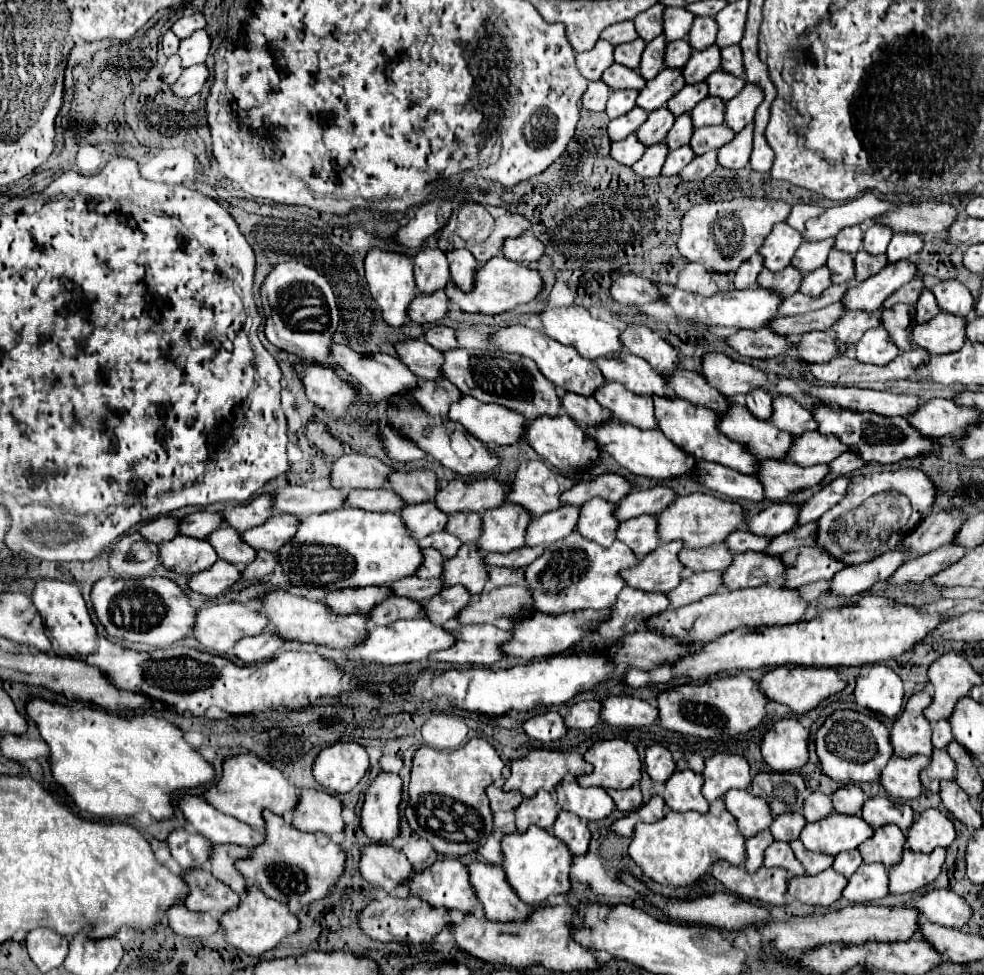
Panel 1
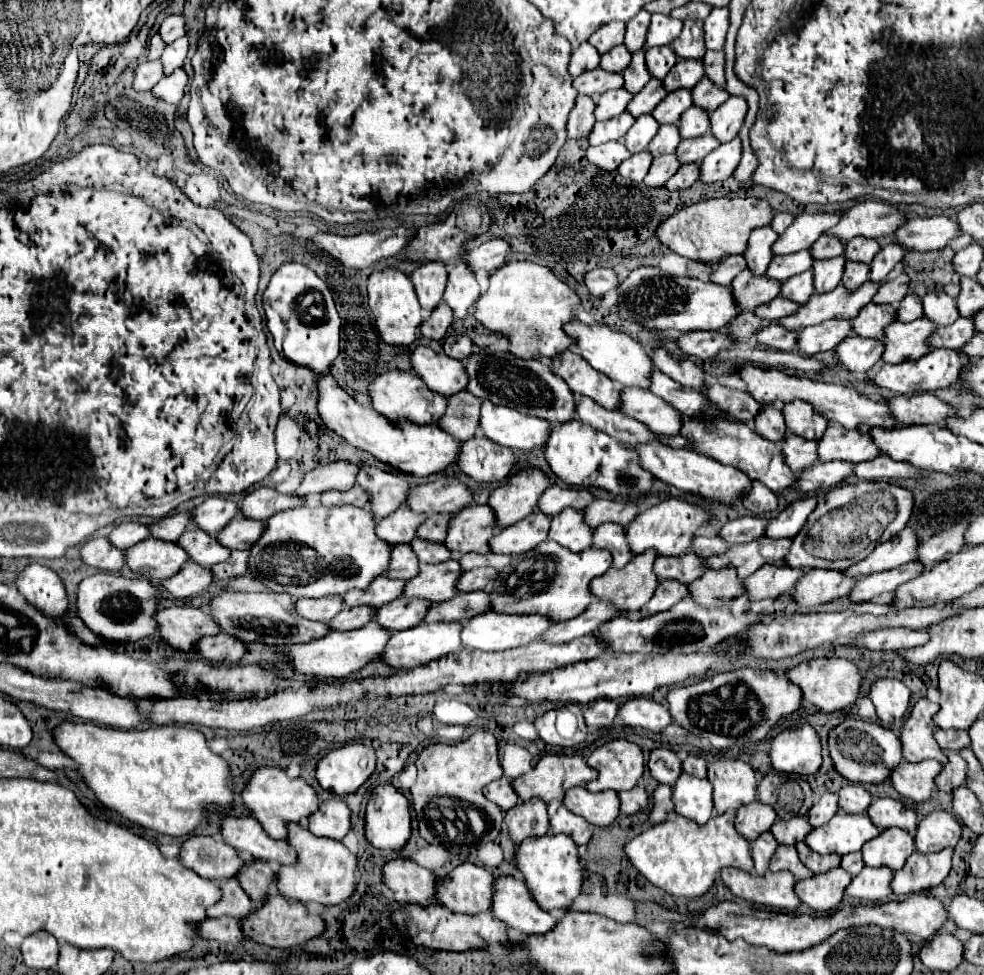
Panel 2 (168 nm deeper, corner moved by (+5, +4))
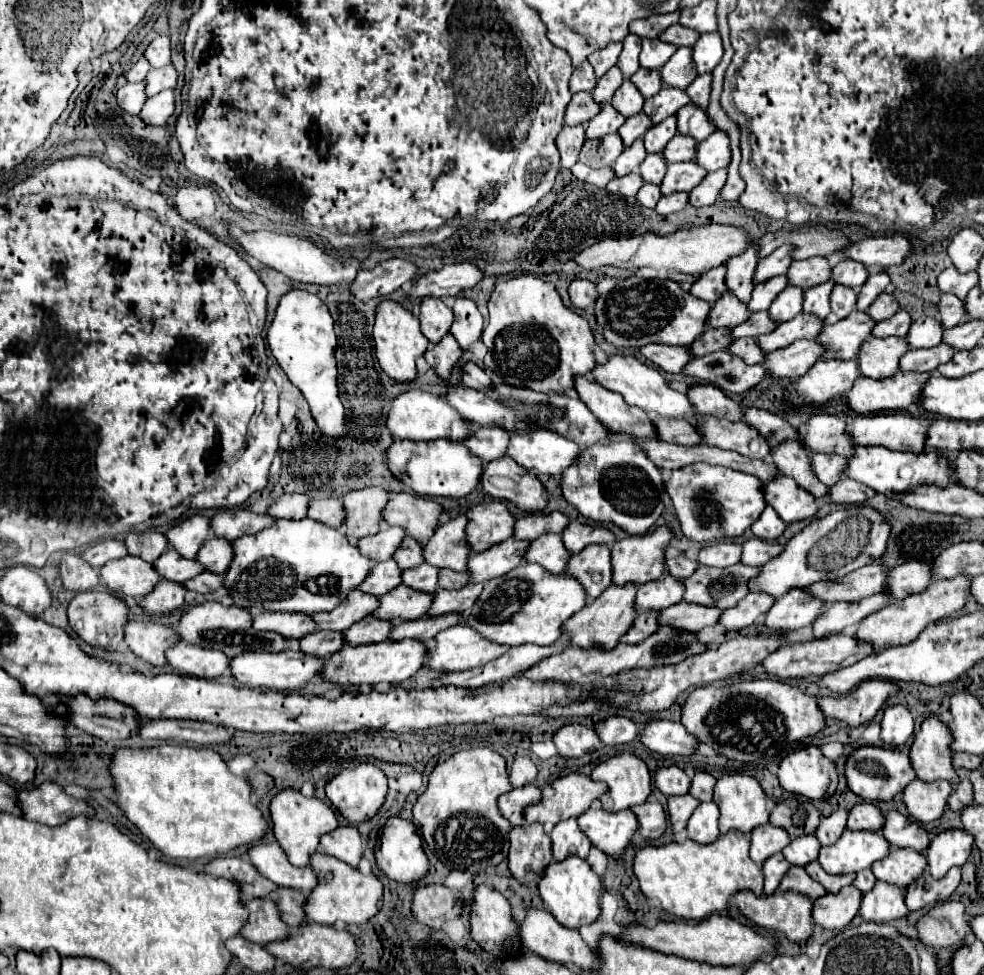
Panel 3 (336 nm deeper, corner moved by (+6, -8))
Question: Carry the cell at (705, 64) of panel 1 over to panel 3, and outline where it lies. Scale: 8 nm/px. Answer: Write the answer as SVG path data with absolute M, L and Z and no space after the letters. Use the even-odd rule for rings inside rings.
M663 87L655 97L647 99L643 105L643 113L649 115L651 123L657 125L663 119L675 115L683 105L687 105L687 93L681 89L667 89Z

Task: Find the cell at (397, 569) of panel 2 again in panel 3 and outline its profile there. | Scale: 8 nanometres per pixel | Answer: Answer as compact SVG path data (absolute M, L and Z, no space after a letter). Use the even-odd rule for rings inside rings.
M389 559L389 561L373 565L371 571L369 571L369 575L367 575L367 579L359 585L359 589L363 593L381 597L387 591L395 589L399 583L401 583L401 571L399 571L397 563L393 559Z

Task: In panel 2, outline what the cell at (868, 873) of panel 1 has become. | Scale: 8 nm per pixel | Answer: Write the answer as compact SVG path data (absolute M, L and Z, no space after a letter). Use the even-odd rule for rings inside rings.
M864 867L852 883L846 887L846 895L858 897L862 901L872 901L880 903L886 901L892 895L890 889L890 879L892 879L892 869L888 867Z

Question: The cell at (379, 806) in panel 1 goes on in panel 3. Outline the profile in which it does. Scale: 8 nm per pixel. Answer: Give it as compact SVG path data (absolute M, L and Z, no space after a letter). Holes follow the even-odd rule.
M391 817L387 821L387 825L381 829L381 837L379 837L377 847L375 847L375 857L377 857L379 869L389 879L403 883L403 885L411 885L411 883L419 881L429 871L429 859L425 855L421 837L417 835L417 827L411 821L405 821L401 817Z

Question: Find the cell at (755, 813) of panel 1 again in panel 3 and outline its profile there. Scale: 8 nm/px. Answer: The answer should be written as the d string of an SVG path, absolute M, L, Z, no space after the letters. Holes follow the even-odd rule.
M767 823L767 825L751 831L751 851L749 851L749 855L755 863L761 865L771 855L781 853L789 845L789 841L791 841L791 837L783 829Z

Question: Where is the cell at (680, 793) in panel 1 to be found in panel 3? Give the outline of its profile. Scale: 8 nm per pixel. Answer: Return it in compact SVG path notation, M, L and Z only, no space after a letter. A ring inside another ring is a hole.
M713 801L711 803L701 803L699 809L695 809L695 813L691 815L691 821L687 825L689 839L693 839L701 845L713 843L719 837L717 819L719 819L717 805Z

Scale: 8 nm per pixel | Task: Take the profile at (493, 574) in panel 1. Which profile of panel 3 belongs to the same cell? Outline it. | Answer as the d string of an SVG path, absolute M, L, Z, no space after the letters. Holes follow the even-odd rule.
M465 585L463 589L457 591L447 591L447 589L437 589L433 593L433 603L427 611L427 615L437 617L437 615L447 615L447 613L463 613L467 611L479 597L483 585Z

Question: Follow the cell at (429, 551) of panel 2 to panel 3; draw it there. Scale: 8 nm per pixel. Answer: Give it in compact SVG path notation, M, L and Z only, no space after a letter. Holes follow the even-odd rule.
M421 563L413 569L403 571L401 579L403 579L403 585L407 585L409 589L423 591L423 593L431 595L437 589L437 573L439 573L439 569L427 565L427 563Z

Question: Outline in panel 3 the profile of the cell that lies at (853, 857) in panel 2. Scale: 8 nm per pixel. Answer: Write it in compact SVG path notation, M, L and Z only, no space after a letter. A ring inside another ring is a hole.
M863 869L863 873L857 873L857 877L855 877L853 885L855 885L859 891L867 893L867 891L871 891L871 889L873 889L875 881L877 881L877 879L875 879L875 875L871 873L871 869Z

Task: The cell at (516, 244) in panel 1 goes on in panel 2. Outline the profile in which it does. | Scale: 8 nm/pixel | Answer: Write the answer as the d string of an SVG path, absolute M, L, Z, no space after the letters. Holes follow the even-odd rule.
M490 239L490 241L484 241L482 245L472 247L464 255L464 261L474 271L478 271L478 269L494 271L506 263L508 253L510 253L510 243L506 239Z

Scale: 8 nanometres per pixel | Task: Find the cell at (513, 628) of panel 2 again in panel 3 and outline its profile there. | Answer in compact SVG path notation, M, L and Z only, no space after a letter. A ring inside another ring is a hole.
M455 625L445 629L433 637L433 643L427 649L425 665L435 671L467 671L487 661L493 661L509 647L505 645L491 645L491 641L483 641L479 633L467 629L467 625Z

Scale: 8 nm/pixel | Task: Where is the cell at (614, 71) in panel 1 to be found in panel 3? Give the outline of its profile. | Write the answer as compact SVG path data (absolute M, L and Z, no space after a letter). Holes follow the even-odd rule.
M577 93L573 95L571 103L567 105L567 111L565 111L565 127L575 127L575 125L583 125L587 123L589 119L593 119L597 113L599 113L601 105L595 105L591 93Z

